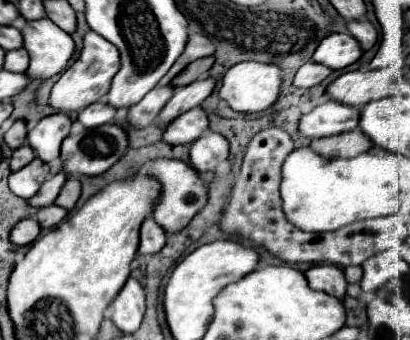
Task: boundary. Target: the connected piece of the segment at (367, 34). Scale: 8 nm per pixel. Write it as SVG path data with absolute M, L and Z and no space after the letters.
M350 21L348 23L348 31L360 43L360 47L364 51L372 49L374 43L378 41L378 31L370 21Z

